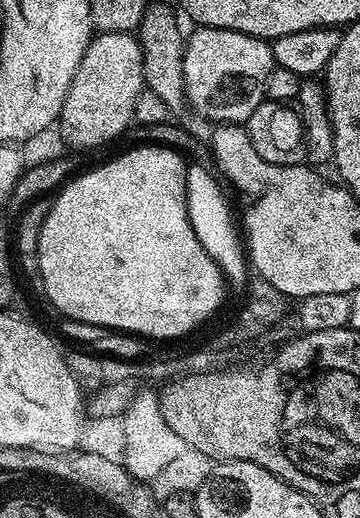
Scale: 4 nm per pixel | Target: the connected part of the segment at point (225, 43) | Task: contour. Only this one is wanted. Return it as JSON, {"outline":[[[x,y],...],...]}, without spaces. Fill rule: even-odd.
{"outline":[[[202,25],[194,28],[196,31],[192,35],[188,34],[185,39],[183,49],[183,88],[187,94],[187,102],[190,110],[195,110],[203,119],[212,119],[215,125],[243,125],[246,124],[247,118],[253,113],[253,109],[257,109],[257,105],[261,105],[265,101],[267,93],[267,82],[269,81],[269,73],[275,67],[275,58],[271,55],[271,44],[268,40],[258,39],[252,35],[246,35],[240,31],[230,31],[229,29],[217,29],[216,27],[205,27]]]}

